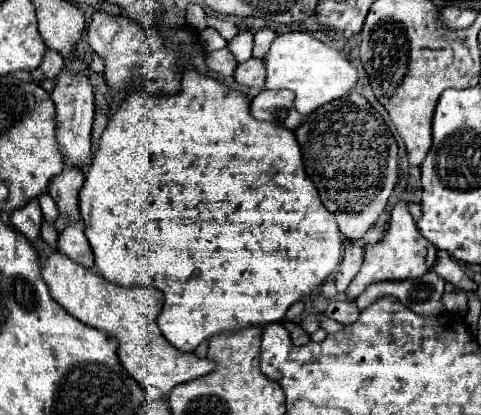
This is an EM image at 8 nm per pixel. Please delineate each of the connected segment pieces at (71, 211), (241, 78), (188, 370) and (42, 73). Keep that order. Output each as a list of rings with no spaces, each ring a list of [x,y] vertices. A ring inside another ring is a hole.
[[[65,165],[59,175],[55,175],[49,183],[49,195],[55,199],[57,207],[67,215],[67,221],[79,219],[77,211],[77,195],[83,185],[83,171],[73,169],[73,165]]]
[[[251,57],[249,61],[237,65],[237,69],[233,73],[233,79],[235,79],[235,83],[239,83],[243,87],[263,89],[263,79],[265,79],[265,75],[263,75],[263,61]]]
[[[53,251],[43,265],[43,279],[49,285],[51,295],[79,321],[113,335],[119,341],[117,355],[125,371],[143,385],[153,385],[169,395],[175,385],[187,383],[191,379],[203,377],[215,369],[215,363],[207,359],[197,359],[193,353],[183,353],[175,349],[161,335],[157,327],[157,315],[163,307],[161,291],[155,287],[121,287],[103,279],[97,271],[83,267],[81,263],[69,259],[67,255]]]
[[[47,49],[47,51],[45,51],[45,57],[43,57],[43,61],[41,61],[41,65],[31,73],[31,77],[33,77],[35,81],[55,79],[57,73],[61,71],[63,63],[65,63],[65,61],[63,61],[63,57],[61,57],[57,51]]]

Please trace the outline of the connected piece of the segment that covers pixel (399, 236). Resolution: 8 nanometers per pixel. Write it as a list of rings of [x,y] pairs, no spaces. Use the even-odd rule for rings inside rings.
[[[399,201],[391,211],[391,221],[389,221],[389,227],[387,227],[387,233],[383,235],[383,239],[379,243],[375,243],[373,247],[371,245],[365,247],[365,261],[361,265],[361,271],[355,275],[355,279],[351,281],[351,285],[347,289],[349,299],[355,299],[373,283],[417,279],[433,269],[435,259],[437,259],[437,249],[419,233],[407,205],[409,205],[407,201]]]

